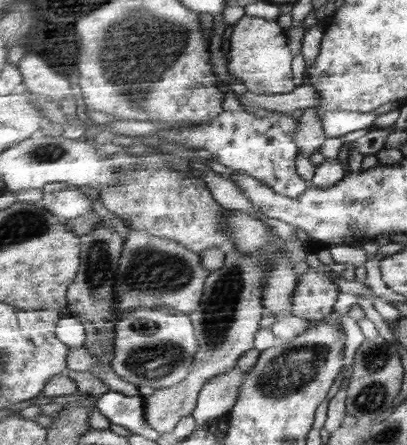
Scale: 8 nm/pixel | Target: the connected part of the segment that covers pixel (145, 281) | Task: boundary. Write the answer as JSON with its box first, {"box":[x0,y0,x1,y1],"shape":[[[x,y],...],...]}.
{"box":[89,231,211,368],"shape":[[[132,231],[127,241],[121,260],[121,269],[117,273],[118,285],[115,296],[119,300],[116,318],[105,327],[97,327],[97,347],[89,349],[103,362],[103,366],[113,368],[114,350],[106,350],[105,341],[116,340],[116,326],[122,318],[135,313],[141,308],[149,310],[165,310],[168,312],[189,315],[195,313],[203,303],[205,288],[211,272],[203,266],[201,255],[195,253],[181,243],[159,238],[149,232]]]}

